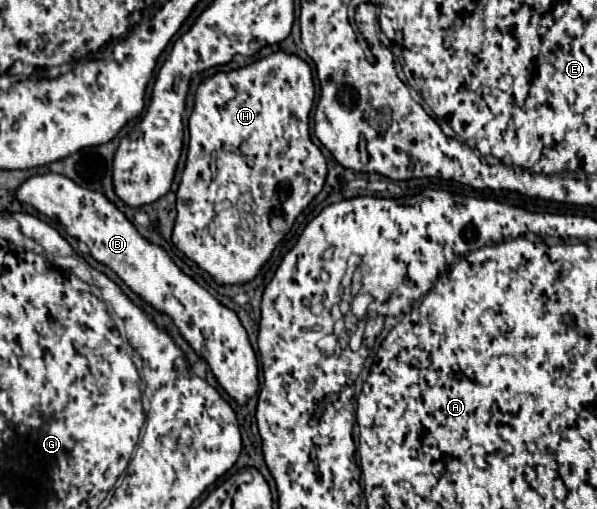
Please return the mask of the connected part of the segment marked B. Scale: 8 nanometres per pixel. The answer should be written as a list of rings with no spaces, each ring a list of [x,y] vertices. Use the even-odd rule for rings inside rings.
[[[46,173],[24,181],[18,187],[16,197],[24,203],[30,203],[50,219],[56,217],[68,235],[88,245],[96,261],[110,267],[134,293],[138,293],[152,307],[170,315],[182,337],[202,359],[206,359],[218,383],[236,403],[244,405],[258,391],[258,359],[238,315],[222,305],[216,297],[212,297],[192,277],[182,273],[182,269],[160,245],[154,245],[142,237],[126,219],[126,215],[112,201],[108,201],[104,193],[80,187],[64,175]]]

